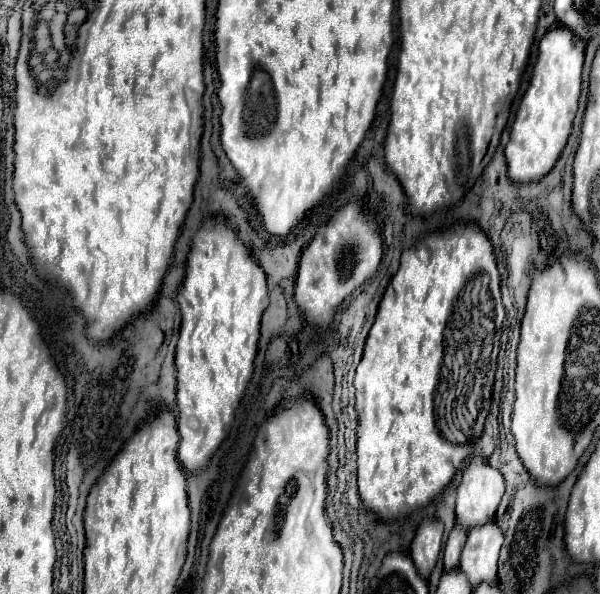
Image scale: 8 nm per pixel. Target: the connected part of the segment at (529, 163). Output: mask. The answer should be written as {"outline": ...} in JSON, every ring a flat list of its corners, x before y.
{"outline":[[556,26,544,34,538,46,538,60,532,70,530,86,522,96,510,130,510,140,504,150,508,176,512,182,524,184,540,180,556,164,562,148,566,146,566,140,572,130,572,120,578,110,582,64,584,46,572,30]]}

